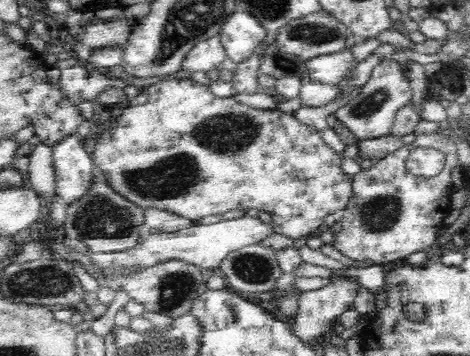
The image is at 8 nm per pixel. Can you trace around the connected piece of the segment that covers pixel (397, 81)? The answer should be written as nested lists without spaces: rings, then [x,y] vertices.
[[[384,58],[379,65],[373,68],[370,78],[361,88],[358,96],[349,100],[342,108],[338,108],[334,112],[334,116],[359,141],[391,135],[396,114],[402,108],[411,106],[412,88],[410,84],[412,84],[412,80],[408,78],[408,74],[404,71],[403,66],[392,59]]]

